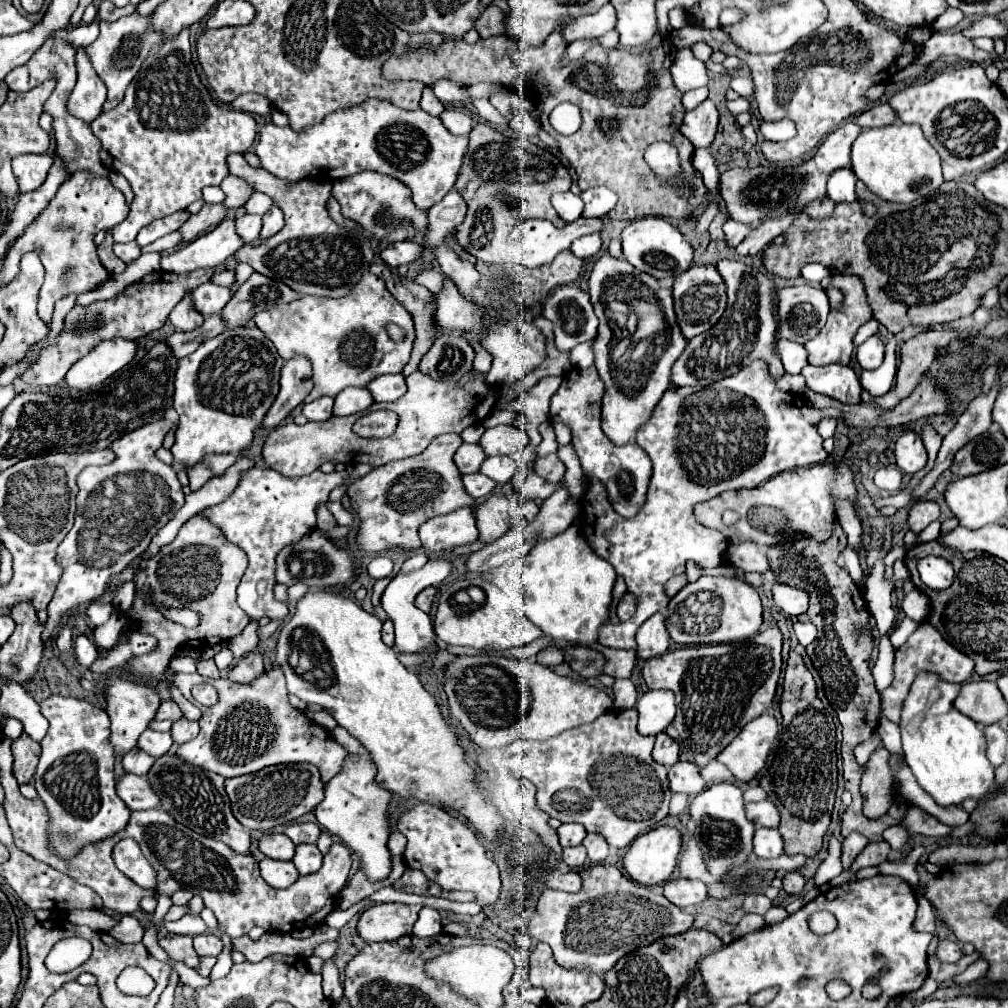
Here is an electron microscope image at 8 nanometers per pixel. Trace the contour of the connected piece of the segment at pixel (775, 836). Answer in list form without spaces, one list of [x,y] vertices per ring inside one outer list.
[[[757,827],[753,835],[753,853],[763,859],[775,859],[783,855],[783,839],[777,829]]]

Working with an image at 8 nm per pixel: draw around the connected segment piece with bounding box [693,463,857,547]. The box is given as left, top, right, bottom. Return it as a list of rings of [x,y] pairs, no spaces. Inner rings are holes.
[[[819,463],[799,471],[779,473],[755,489],[725,491],[713,497],[711,501],[697,503],[693,507],[693,513],[697,523],[721,531],[731,543],[741,543],[749,539],[755,541],[757,545],[771,547],[779,543],[781,537],[795,533],[807,533],[817,541],[825,541],[835,523],[835,505],[829,497],[831,493],[837,499],[851,499],[855,503],[857,491],[853,485],[853,473],[843,463],[839,463],[835,469],[831,463]],[[727,509],[739,513],[739,521],[729,527],[721,521],[721,515]]]

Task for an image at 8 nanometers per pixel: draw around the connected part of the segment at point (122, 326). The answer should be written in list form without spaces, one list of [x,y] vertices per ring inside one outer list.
[[[205,267],[205,269],[195,269],[191,273],[165,273],[165,271],[153,271],[145,277],[141,277],[139,281],[127,285],[121,293],[117,293],[113,299],[107,301],[95,301],[87,307],[83,305],[75,305],[67,317],[65,317],[65,329],[63,333],[57,337],[57,341],[53,345],[45,345],[37,357],[35,363],[29,365],[27,371],[23,371],[19,377],[29,383],[29,385],[37,385],[37,387],[45,387],[45,385],[59,385],[67,371],[73,367],[73,363],[77,363],[81,357],[85,357],[93,347],[97,347],[97,343],[107,341],[107,339],[139,339],[143,335],[149,335],[151,331],[157,331],[165,325],[169,313],[173,311],[173,307],[189,293],[193,291],[197,285],[205,283],[211,279],[211,275],[215,273],[215,267]]]

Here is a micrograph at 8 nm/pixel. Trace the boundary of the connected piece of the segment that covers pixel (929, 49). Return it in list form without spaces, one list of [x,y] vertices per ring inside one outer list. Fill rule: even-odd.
[[[934,31],[929,40],[922,45],[914,63],[928,66],[938,60],[940,56],[957,56],[960,59],[971,61],[971,63],[981,63],[985,59],[991,59],[991,61],[997,59],[995,51],[983,55],[981,51],[972,51],[973,48],[976,47],[962,33],[949,34]]]

